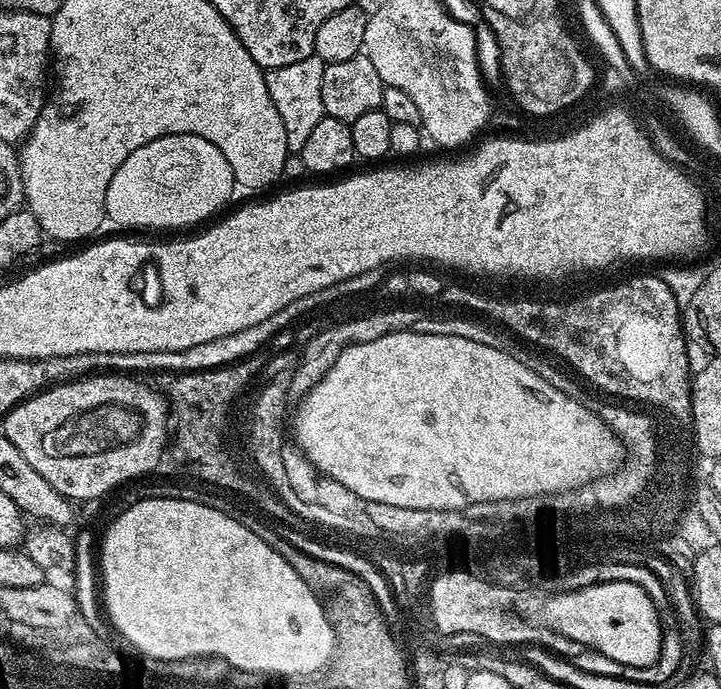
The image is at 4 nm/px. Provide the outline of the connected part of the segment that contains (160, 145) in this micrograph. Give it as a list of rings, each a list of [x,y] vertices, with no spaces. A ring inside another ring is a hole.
[[[164,135],[134,150],[110,180],[104,199],[107,221],[122,228],[184,228],[218,211],[236,191],[233,170],[212,142],[197,135]]]

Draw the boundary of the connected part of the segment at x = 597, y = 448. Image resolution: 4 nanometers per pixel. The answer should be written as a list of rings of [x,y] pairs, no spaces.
[[[405,330],[402,332],[391,332],[382,338],[374,338],[374,342],[362,342],[350,346],[343,354],[340,355],[334,362],[334,366],[328,368],[328,372],[319,382],[308,392],[306,396],[299,397],[296,408],[296,417],[290,420],[290,432],[296,435],[296,440],[299,451],[304,457],[314,466],[331,470],[332,476],[337,476],[342,484],[356,487],[356,492],[372,492],[372,498],[378,500],[404,500],[406,492],[410,490],[422,490],[424,498],[428,500],[428,508],[452,508],[452,500],[489,500],[494,494],[507,494],[511,496],[514,502],[520,502],[523,496],[540,496],[543,492],[554,492],[561,494],[567,487],[567,484],[575,484],[579,480],[592,481],[594,478],[604,475],[604,468],[614,466],[621,463],[625,456],[624,449],[613,429],[602,419],[599,420],[592,412],[587,412],[581,401],[570,398],[566,394],[562,394],[562,390],[558,390],[554,386],[550,386],[550,382],[546,382],[546,378],[542,378],[538,374],[534,374],[534,370],[529,368],[521,368],[518,358],[514,358],[509,352],[504,352],[500,348],[494,346],[482,346],[482,342],[470,342],[470,338],[454,338],[453,336],[443,336],[442,334],[422,334],[421,332],[413,332]]]

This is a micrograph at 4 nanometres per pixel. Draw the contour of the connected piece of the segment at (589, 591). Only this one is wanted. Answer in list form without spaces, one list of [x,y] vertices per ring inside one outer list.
[[[608,580],[585,588],[573,588],[556,595],[556,624],[560,624],[560,634],[568,636],[576,643],[582,643],[585,649],[601,652],[605,661],[612,661],[625,669],[649,667],[655,663],[661,653],[662,625],[658,606],[651,601],[642,587],[625,580]]]

